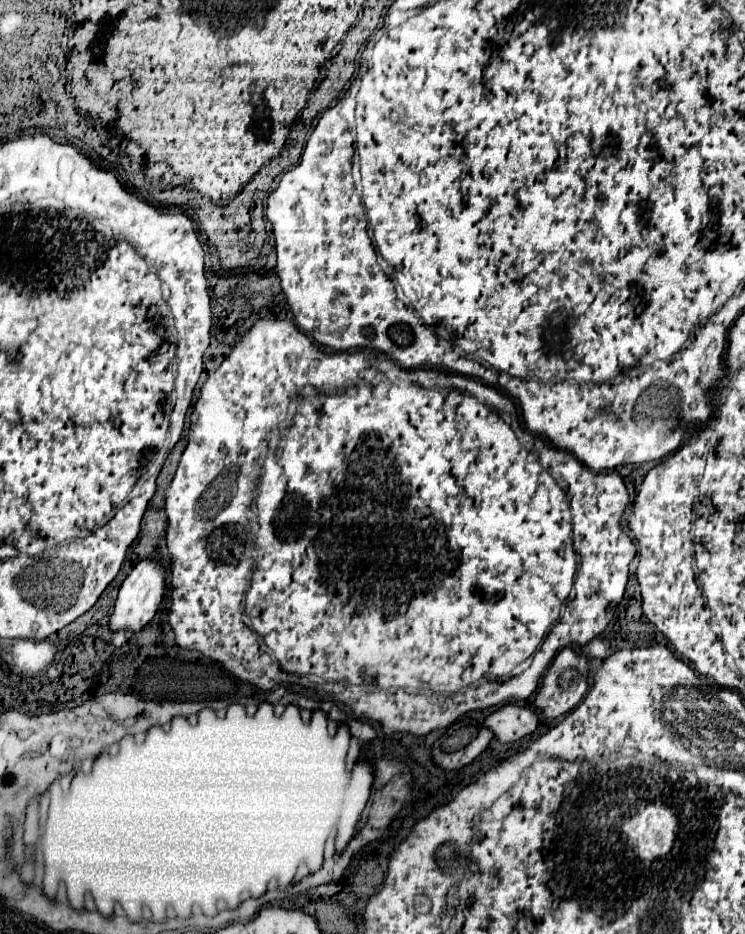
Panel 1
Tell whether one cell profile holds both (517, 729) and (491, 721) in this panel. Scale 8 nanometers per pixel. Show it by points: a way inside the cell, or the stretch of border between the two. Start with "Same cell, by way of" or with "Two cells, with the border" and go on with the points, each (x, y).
Same cell, by way of (500, 728)

